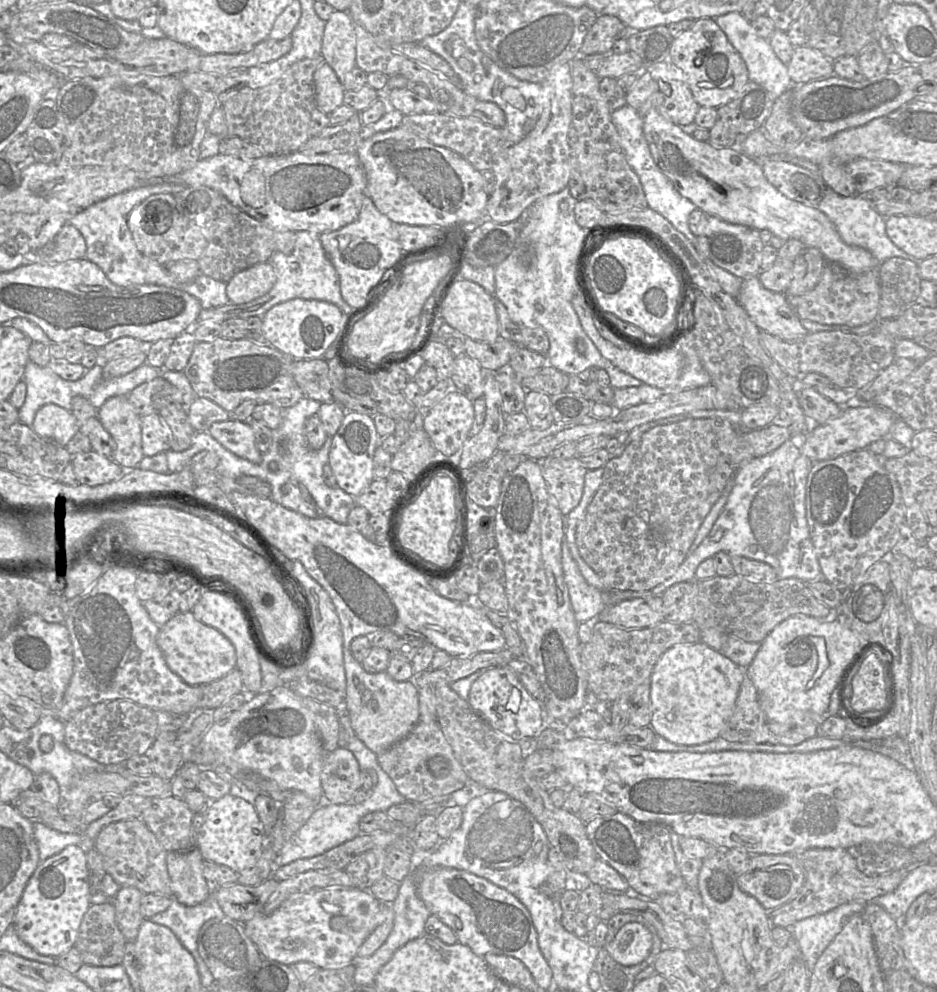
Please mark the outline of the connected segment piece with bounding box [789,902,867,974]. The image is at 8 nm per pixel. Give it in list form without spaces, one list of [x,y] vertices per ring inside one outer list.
[[[844,903],[826,913],[800,920],[789,928],[798,945],[800,959],[805,962],[809,974],[845,923],[851,916],[861,913],[865,903]]]

